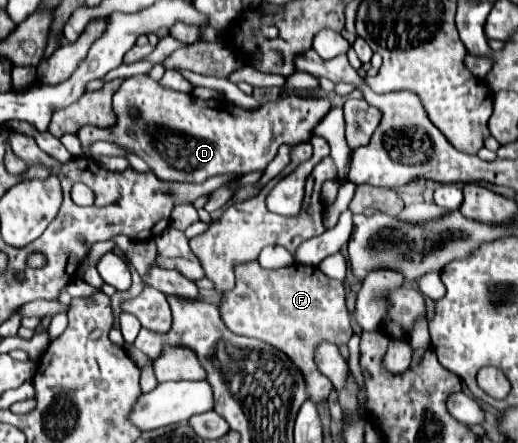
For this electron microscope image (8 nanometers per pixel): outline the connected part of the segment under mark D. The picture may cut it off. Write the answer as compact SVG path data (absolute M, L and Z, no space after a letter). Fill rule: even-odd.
M135 75L127 77L121 87L117 89L115 97L115 111L119 113L119 121L115 127L109 129L99 129L85 125L77 131L79 141L83 143L83 149L89 151L91 141L117 141L119 145L131 147L141 159L147 161L147 165L153 169L153 173L161 181L169 183L203 183L209 177L215 175L245 175L251 171L263 171L271 159L277 155L277 149L281 145L293 145L293 143L305 143L313 137L313 129L317 123L327 115L331 109L331 99L329 97L301 97L301 95L287 95L279 97L277 101L267 101L255 111L247 111L237 107L235 103L227 99L197 99L189 93L173 91L169 87L159 85L155 79L149 75ZM129 107L135 107L139 111L139 117L133 119L129 115Z

